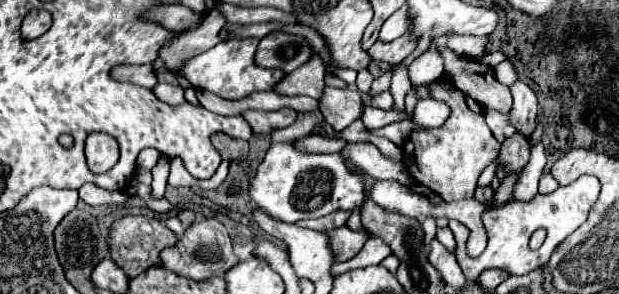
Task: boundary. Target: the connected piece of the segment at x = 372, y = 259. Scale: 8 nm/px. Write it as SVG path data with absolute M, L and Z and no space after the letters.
M371 234L371 236L373 236L373 238L367 240L367 244L363 246L363 250L361 250L355 258L333 265L333 276L337 276L341 274L341 272L345 272L345 270L351 270L351 268L361 268L361 266L369 266L369 264L379 264L385 256L391 254L391 248L389 248L379 236L375 236L375 234Z

